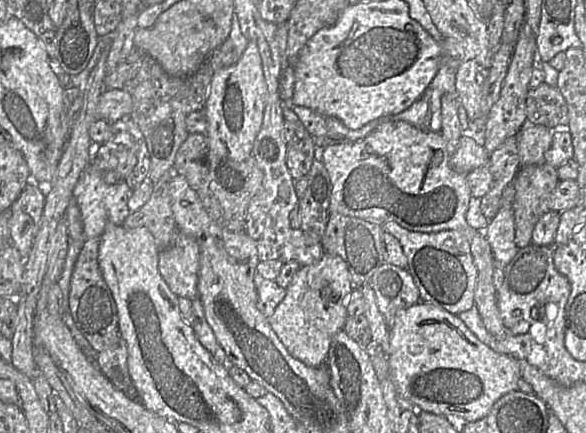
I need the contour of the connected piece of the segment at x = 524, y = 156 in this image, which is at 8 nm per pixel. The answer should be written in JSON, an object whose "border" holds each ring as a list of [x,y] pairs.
{"border":[[[524,124],[517,134],[520,167],[546,163],[544,154],[553,140],[552,128],[540,124]]]}

